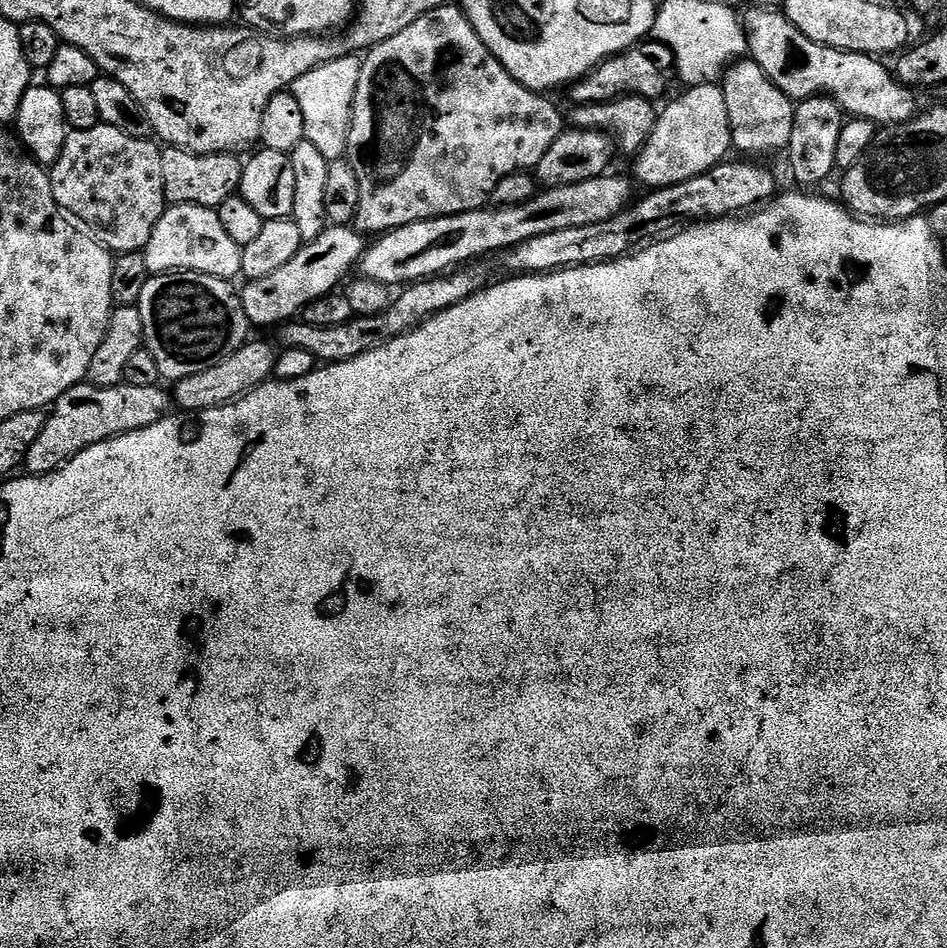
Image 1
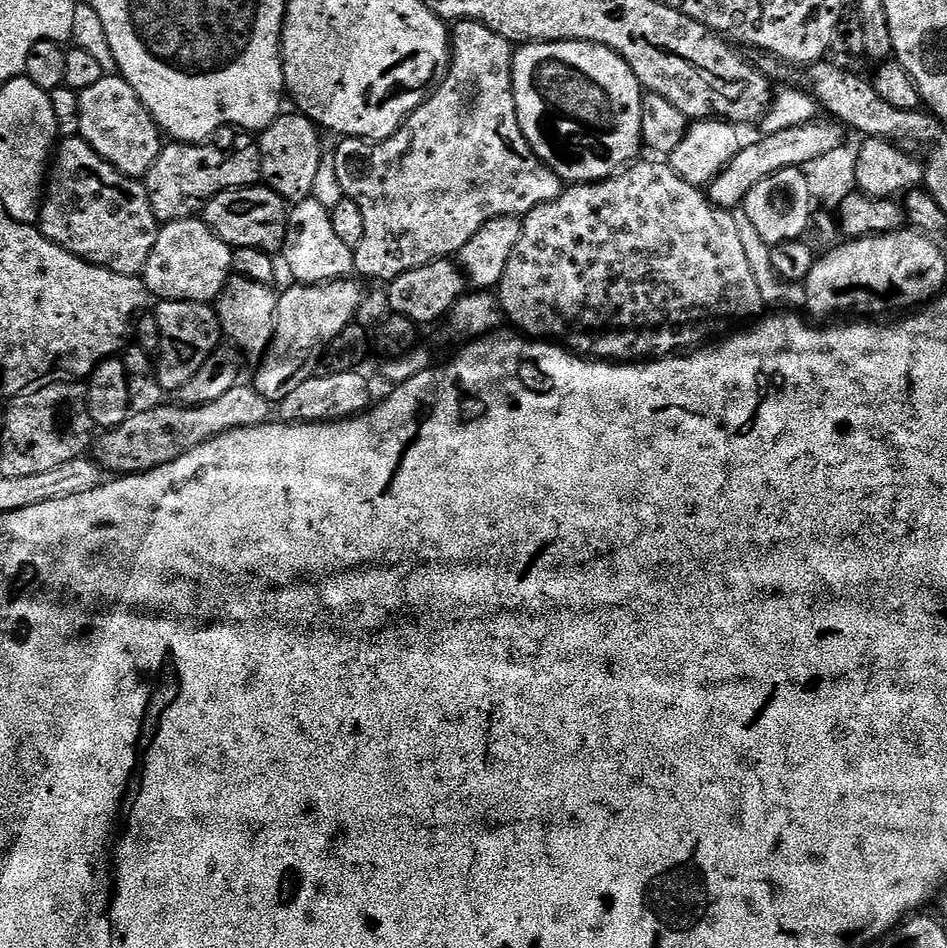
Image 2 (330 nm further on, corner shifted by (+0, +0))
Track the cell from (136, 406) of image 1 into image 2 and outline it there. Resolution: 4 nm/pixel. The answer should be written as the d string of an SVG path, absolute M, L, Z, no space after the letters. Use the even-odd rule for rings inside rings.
M241 382L227 394L222 394L218 402L206 402L202 406L189 408L179 402L165 402L155 410L132 412L122 426L114 426L95 437L94 459L105 473L133 476L154 470L166 462L174 462L174 458L186 454L194 446L230 430L269 423L273 416L273 401L262 398L251 383Z

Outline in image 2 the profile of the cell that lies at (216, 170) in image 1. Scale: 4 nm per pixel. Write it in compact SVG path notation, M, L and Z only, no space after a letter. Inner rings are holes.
M240 134L232 148L228 149L215 148L212 142L168 142L161 147L154 166L150 166L142 183L157 220L186 220L203 213L204 206L218 194L235 188L251 188L261 183L260 145L252 134Z

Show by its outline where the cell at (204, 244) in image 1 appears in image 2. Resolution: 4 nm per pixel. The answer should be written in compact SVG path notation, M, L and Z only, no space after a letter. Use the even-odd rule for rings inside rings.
M200 218L170 220L161 227L158 242L150 250L142 279L149 293L160 300L215 301L232 271L232 249Z

